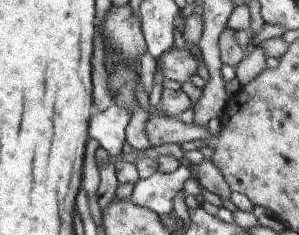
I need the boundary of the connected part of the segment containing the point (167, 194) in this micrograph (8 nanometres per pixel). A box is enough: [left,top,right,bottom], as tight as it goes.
[128,163,192,216]

